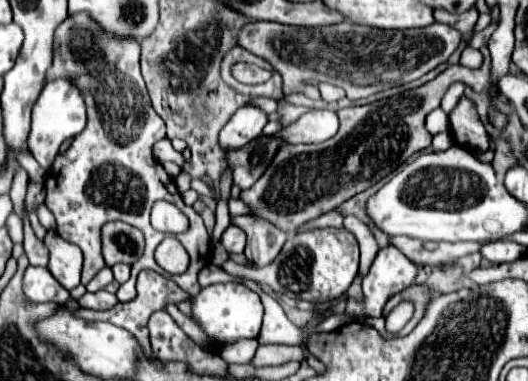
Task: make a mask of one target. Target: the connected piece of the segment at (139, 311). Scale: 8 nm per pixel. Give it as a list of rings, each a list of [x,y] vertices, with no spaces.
[[[144,270],[144,272],[140,272],[138,274],[138,282],[136,282],[136,290],[138,290],[138,296],[134,298],[134,300],[130,300],[130,302],[118,302],[114,308],[110,308],[110,310],[104,310],[104,312],[96,312],[96,310],[84,310],[84,308],[78,308],[74,314],[76,314],[76,318],[82,318],[82,320],[88,320],[88,322],[96,322],[96,320],[104,320],[104,322],[110,322],[110,324],[114,324],[114,326],[120,326],[120,328],[124,328],[124,330],[128,330],[132,336],[136,336],[136,340],[138,340],[138,344],[142,346],[142,350],[144,350],[144,354],[150,358],[150,360],[154,360],[154,356],[152,356],[152,352],[150,352],[150,342],[148,342],[148,328],[146,328],[146,324],[148,324],[148,318],[150,318],[150,314],[152,312],[156,312],[156,310],[164,310],[164,306],[166,304],[176,304],[176,302],[180,302],[180,300],[190,300],[190,296],[186,294],[186,292],[182,292],[170,278],[164,278],[162,274],[158,274],[158,272],[152,272],[152,270]]]

